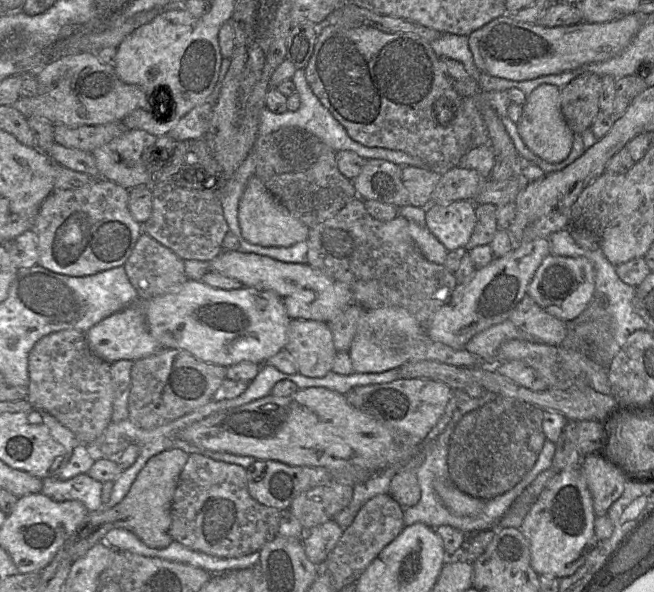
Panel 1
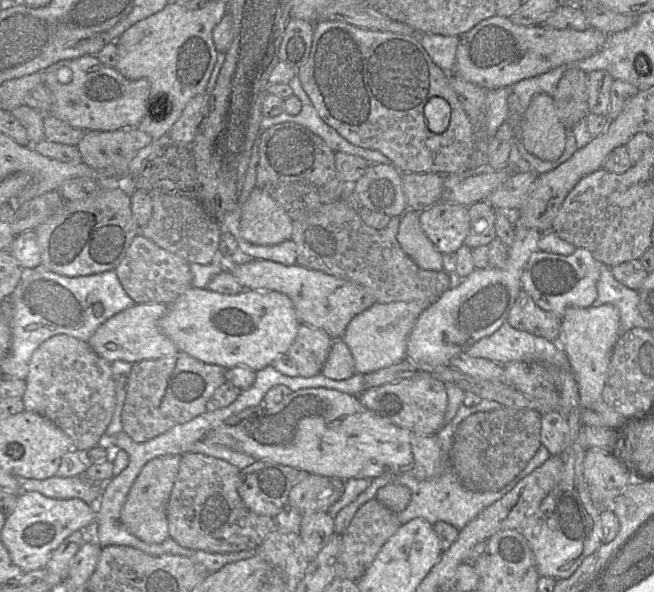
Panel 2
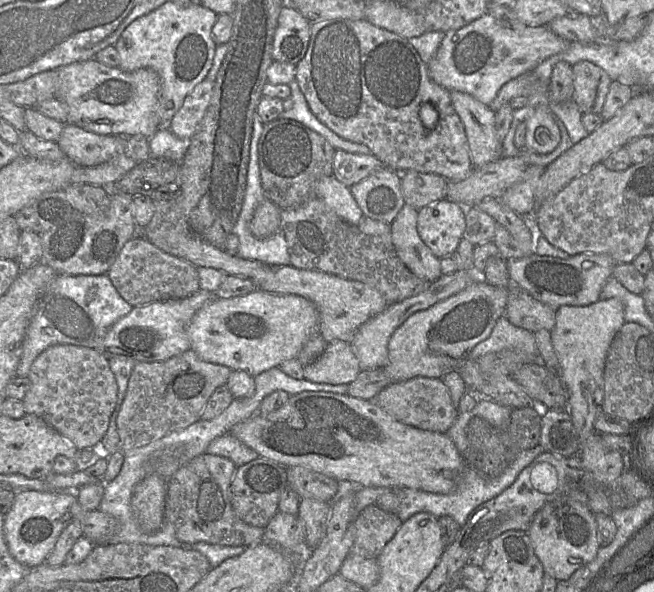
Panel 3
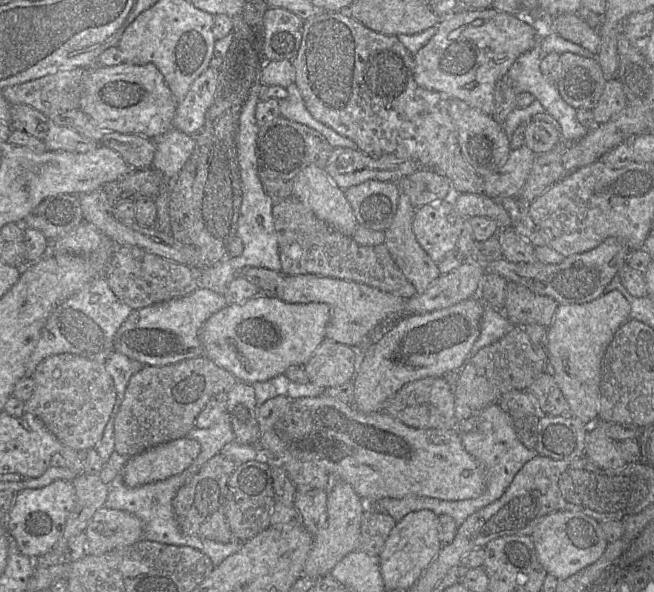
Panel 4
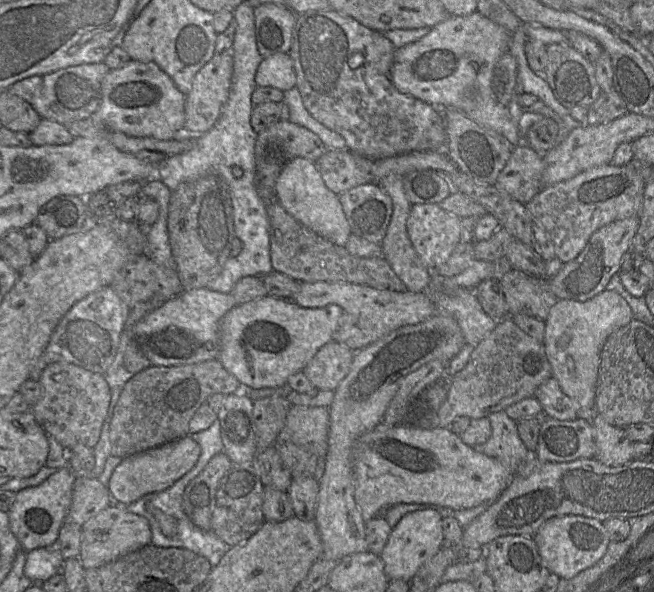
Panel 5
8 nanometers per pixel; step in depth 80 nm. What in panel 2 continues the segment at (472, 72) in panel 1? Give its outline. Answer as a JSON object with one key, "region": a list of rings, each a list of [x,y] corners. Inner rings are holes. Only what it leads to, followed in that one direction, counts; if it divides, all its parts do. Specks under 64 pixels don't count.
{"region":[[[423,33],[419,40],[438,67],[446,73],[454,73],[459,36]]]}

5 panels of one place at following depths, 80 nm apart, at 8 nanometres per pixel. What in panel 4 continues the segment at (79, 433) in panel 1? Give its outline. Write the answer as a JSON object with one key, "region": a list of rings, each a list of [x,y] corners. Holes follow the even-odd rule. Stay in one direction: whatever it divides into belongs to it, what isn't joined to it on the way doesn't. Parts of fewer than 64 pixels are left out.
{"region":[[[63,353],[41,361],[31,378],[35,381],[35,390],[32,397],[25,402],[25,412],[39,418],[62,444],[74,450],[95,449],[103,436],[116,401],[114,382],[106,371],[105,364]]]}

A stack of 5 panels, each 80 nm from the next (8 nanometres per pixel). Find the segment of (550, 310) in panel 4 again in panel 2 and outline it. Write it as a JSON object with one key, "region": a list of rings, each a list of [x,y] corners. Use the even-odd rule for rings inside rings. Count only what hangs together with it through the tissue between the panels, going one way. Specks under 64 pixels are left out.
{"region":[[[521,290],[509,315],[508,323],[515,329],[557,342],[561,320],[559,316],[540,308],[532,297]]]}

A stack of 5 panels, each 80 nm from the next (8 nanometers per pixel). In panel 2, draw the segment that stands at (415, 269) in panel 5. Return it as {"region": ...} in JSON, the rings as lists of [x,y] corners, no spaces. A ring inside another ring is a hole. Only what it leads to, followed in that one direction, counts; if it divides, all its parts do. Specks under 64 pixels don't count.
{"region":[[[407,209],[400,216],[397,241],[403,251],[421,269],[443,270],[443,254],[437,250],[422,230],[418,212]]]}

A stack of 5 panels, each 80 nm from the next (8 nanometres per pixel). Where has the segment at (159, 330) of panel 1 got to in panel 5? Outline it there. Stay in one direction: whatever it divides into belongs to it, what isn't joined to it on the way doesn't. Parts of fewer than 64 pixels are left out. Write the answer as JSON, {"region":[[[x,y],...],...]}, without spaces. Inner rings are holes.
{"region":[[[273,296],[237,305],[219,323],[220,350],[217,360],[240,382],[243,390],[284,387],[291,375],[302,371],[317,351],[333,340],[342,314],[338,305],[306,308]]]}

